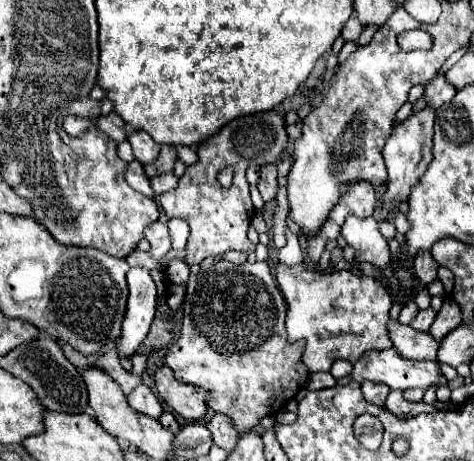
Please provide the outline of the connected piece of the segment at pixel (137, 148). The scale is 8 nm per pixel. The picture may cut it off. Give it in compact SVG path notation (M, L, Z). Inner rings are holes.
M137 130L137 132L133 132L127 140L129 140L129 144L133 146L133 156L135 156L135 160L139 160L141 164L153 164L153 162L157 160L161 148L159 148L159 144L155 144L155 140L153 140L147 132Z

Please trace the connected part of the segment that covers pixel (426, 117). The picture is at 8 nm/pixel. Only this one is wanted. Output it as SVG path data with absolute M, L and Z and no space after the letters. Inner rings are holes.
M427 104L419 110L415 110L407 120L395 124L385 148L383 158L389 172L387 190L383 194L383 206L385 208L397 208L399 202L405 202L409 198L411 188L421 180L423 172L427 170L427 164L431 162L431 138L433 138L433 122L435 122L435 108L427 108Z

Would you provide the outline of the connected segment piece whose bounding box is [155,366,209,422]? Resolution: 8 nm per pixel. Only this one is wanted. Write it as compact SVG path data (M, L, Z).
M161 366L155 372L155 386L159 396L177 412L181 414L185 420L191 422L199 422L205 412L207 412L207 398L209 392L199 388L199 386L191 386L191 384L179 384L171 372L171 368Z

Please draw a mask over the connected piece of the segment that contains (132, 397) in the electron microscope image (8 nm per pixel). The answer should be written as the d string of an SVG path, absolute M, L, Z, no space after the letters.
M139 384L129 396L129 406L141 414L147 414L151 418L159 418L163 414L163 406L161 402L157 400L157 396L145 386L145 384Z

